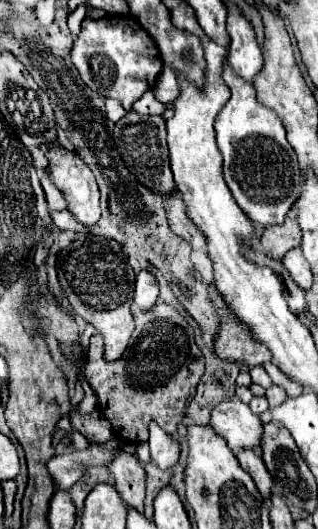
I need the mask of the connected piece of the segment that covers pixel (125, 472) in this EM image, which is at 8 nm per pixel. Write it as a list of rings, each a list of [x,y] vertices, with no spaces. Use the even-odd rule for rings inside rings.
[[[118,451],[118,455],[108,463],[108,471],[114,475],[114,485],[120,497],[140,513],[144,511],[144,479],[146,473],[134,455]]]

